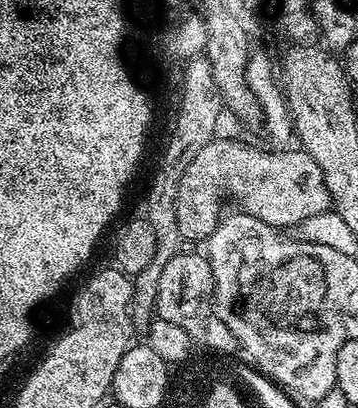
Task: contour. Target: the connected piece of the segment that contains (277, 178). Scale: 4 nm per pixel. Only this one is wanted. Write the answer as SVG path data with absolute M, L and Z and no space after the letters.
M214 137L210 143L203 145L199 153L187 165L187 173L183 173L183 181L179 181L179 193L175 197L175 221L179 225L182 240L208 240L209 234L216 228L222 218L221 202L233 198L240 210L246 215L253 215L269 227L285 229L299 225L307 217L315 217L319 213L330 210L327 185L323 181L323 173L315 161L304 149L297 151L256 151L253 147L244 147L233 139Z

